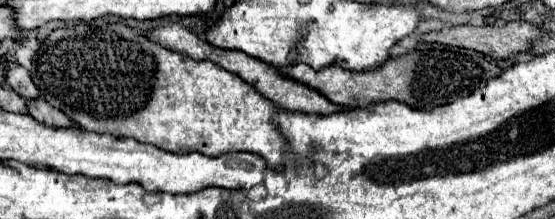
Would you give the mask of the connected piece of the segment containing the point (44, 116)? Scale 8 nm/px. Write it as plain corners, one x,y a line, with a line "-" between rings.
42,98
28,100
26,104
28,104
28,110
30,110
30,116
36,118
38,122
50,126
50,128
74,128
76,126
66,114
62,114
62,110
56,110
48,102
44,102

